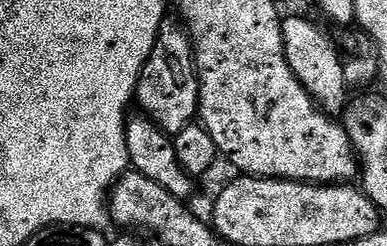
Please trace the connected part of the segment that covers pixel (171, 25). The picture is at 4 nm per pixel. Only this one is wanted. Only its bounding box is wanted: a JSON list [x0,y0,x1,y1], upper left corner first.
[134,19,199,135]

